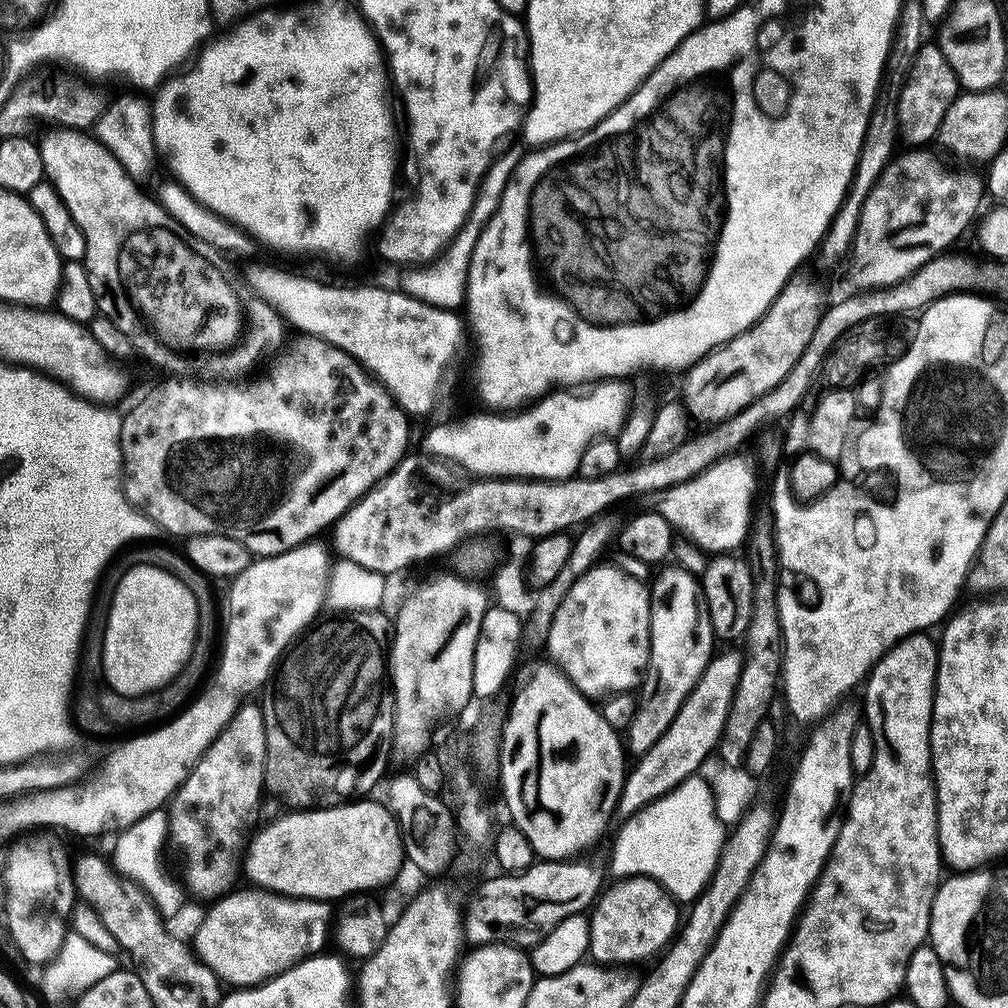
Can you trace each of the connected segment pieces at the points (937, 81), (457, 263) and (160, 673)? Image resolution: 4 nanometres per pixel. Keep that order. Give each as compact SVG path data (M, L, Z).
M921 43L908 77L896 103L898 136L908 146L924 146L927 140L937 139L946 110L956 101L958 85L954 70L946 62L942 50L935 44Z
M517 151L508 152L505 156L497 155L493 159L488 171L484 173L483 179L479 182L475 200L472 203L472 208L468 211L467 219L456 231L456 235L453 236L447 248L435 260L423 266L409 267L405 271L408 273L401 278L399 287L407 296L413 296L415 300L433 304L436 308L447 308L449 310L459 309L459 304L461 307L465 303L468 267L475 246L472 240L478 242L484 225L488 223L489 218L494 214L494 210L500 201L500 195L504 192L504 185L508 183L508 177L512 175L512 171L519 164L520 158L521 153Z
M140 564L130 569L121 581L118 582L116 593L113 595L112 604L109 606L108 625L106 626L104 640L104 659L102 676L108 679L107 687L111 691L122 694L123 696L146 696L153 692L159 692L160 689L167 686L175 676L180 673L187 664L188 659L192 656L192 648L196 644L196 626L199 624L198 606L194 594L190 594L190 590L178 578L174 578L174 574L170 574L166 570L156 568L150 564Z

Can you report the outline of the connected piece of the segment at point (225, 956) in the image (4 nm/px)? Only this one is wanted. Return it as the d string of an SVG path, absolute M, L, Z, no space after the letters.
M233 890L219 897L209 907L213 908L205 914L204 921L196 932L196 944L194 943L195 955L215 976L219 976L225 985L251 988L257 984L265 984L266 981L282 975L301 960L317 955L323 949L320 947L323 946L324 939L327 936L329 939L330 936L327 903L289 898L267 890L240 891Z

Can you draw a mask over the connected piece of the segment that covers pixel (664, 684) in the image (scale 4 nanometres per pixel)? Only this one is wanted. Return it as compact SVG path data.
M683 566L668 567L663 567L658 580L650 584L651 674L645 675L638 689L636 714L626 729L626 748L629 753L643 754L666 734L714 655L710 614L704 601L701 581Z

